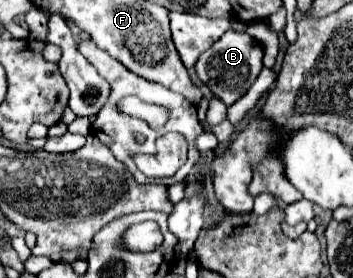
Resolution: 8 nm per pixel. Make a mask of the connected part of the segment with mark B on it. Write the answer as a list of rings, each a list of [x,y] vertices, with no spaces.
[[[226,31],[208,51],[200,55],[194,69],[198,79],[204,83],[204,87],[212,91],[214,97],[224,101],[226,105],[232,105],[250,89],[250,85],[258,77],[262,69],[262,57],[264,57],[264,49],[254,37],[250,37],[248,33]]]

